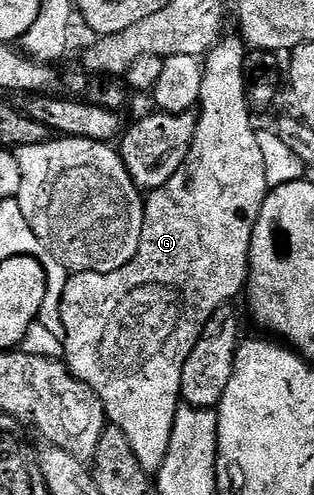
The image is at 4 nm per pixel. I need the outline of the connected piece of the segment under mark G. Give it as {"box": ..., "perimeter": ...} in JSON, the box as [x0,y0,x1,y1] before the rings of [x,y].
{"box":[59,35,269,475],"perimeter":[[[229,35],[222,36],[221,40],[205,54],[203,58],[203,68],[205,74],[203,75],[203,87],[201,88],[201,100],[199,102],[199,112],[197,113],[197,126],[195,127],[195,135],[193,136],[193,142],[189,148],[189,154],[187,159],[183,163],[183,167],[179,167],[179,171],[175,171],[175,175],[171,175],[171,179],[163,187],[152,190],[144,198],[145,202],[145,218],[143,219],[143,235],[141,236],[141,242],[139,243],[139,251],[131,259],[131,263],[127,263],[123,267],[119,267],[119,271],[111,271],[110,273],[75,273],[70,276],[67,284],[60,286],[59,293],[61,293],[61,329],[63,334],[63,340],[65,343],[65,355],[64,362],[69,366],[69,369],[76,375],[83,383],[87,383],[91,387],[91,391],[95,391],[95,395],[99,395],[99,399],[103,403],[105,408],[105,416],[108,424],[119,427],[119,431],[123,431],[123,435],[127,435],[127,443],[131,443],[131,451],[135,451],[135,459],[139,459],[139,463],[143,463],[143,467],[151,475],[156,475],[158,471],[163,467],[163,459],[167,459],[167,447],[171,447],[171,431],[173,430],[173,424],[175,423],[175,415],[179,408],[179,402],[181,401],[181,380],[183,379],[183,363],[187,363],[187,355],[191,355],[191,351],[195,347],[195,343],[199,343],[199,339],[203,335],[203,327],[207,327],[207,323],[211,319],[211,315],[215,315],[215,311],[226,308],[237,296],[242,296],[243,290],[246,288],[247,280],[249,278],[249,251],[251,249],[251,235],[253,234],[253,228],[255,223],[259,219],[259,211],[263,207],[265,198],[269,196],[269,184],[267,183],[267,167],[263,167],[263,151],[259,151],[259,139],[257,138],[258,130],[253,129],[254,118],[251,116],[251,110],[249,107],[249,100],[245,97],[245,86],[247,84],[247,64],[245,65],[245,53],[247,54],[247,46],[240,36]]]}

